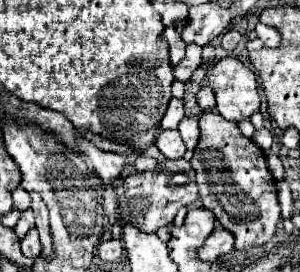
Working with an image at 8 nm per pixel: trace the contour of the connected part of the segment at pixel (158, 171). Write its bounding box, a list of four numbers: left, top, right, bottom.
[117,159,199,233]

